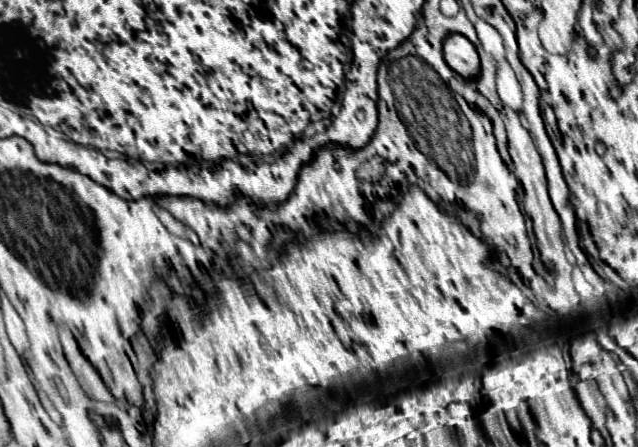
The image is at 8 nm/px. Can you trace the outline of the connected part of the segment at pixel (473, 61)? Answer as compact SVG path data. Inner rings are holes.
M457 33L447 35L443 41L443 53L447 65L463 79L475 79L471 75L479 75L479 55L467 37Z

